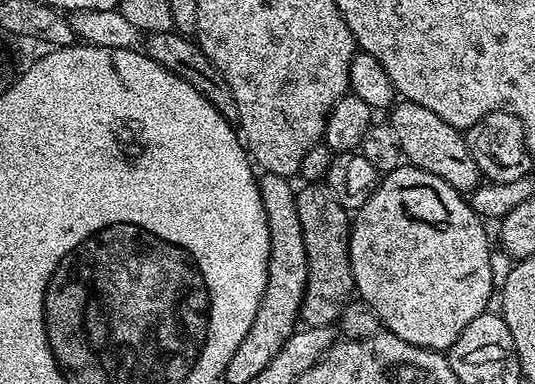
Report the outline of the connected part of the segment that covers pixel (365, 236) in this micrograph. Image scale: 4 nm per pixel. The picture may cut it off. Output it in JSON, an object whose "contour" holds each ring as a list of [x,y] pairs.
{"contour":[[[401,165],[396,171],[388,171],[382,176],[381,182],[378,187],[375,188],[374,193],[369,197],[369,201],[364,207],[360,207],[357,214],[354,216],[351,224],[351,268],[353,269],[353,277],[355,278],[355,289],[360,300],[363,300],[375,311],[375,314],[379,317],[379,322],[390,334],[401,337],[401,341],[409,341],[413,345],[418,347],[428,347],[431,351],[437,351],[440,353],[446,352],[448,347],[451,347],[457,341],[457,337],[461,337],[461,333],[465,329],[465,325],[469,325],[469,321],[473,321],[477,316],[484,314],[488,310],[487,302],[491,299],[491,290],[496,290],[497,285],[493,281],[493,273],[491,272],[491,252],[493,250],[492,244],[487,244],[487,231],[485,228],[484,220],[480,219],[475,214],[475,210],[472,209],[470,202],[460,192],[454,191],[453,188],[445,181],[441,181],[441,177],[433,177],[433,173],[423,171],[419,167],[412,167],[410,165]]]}

